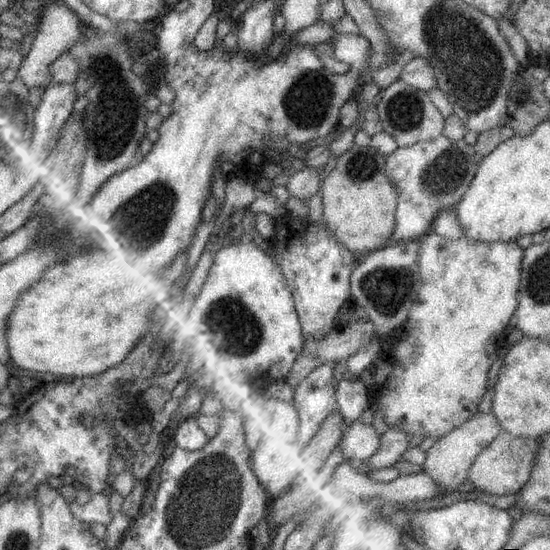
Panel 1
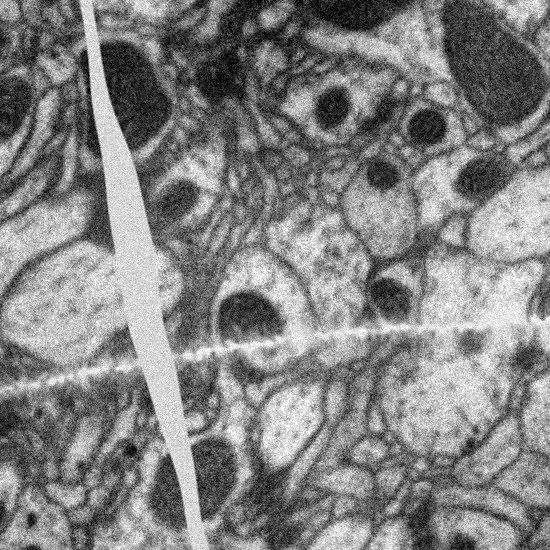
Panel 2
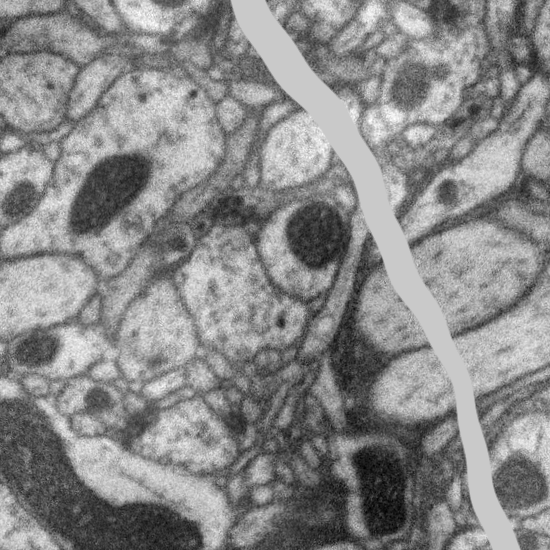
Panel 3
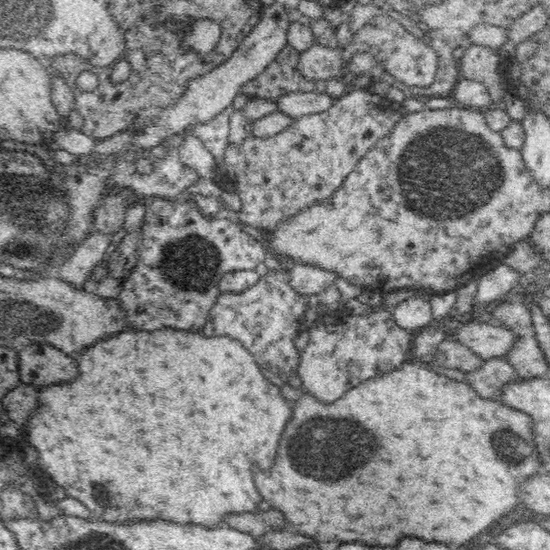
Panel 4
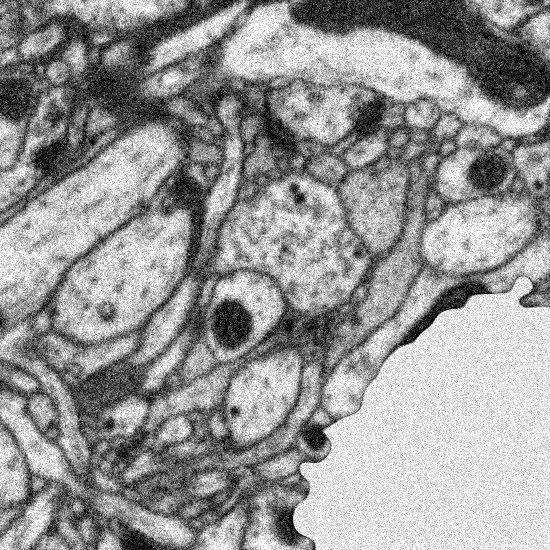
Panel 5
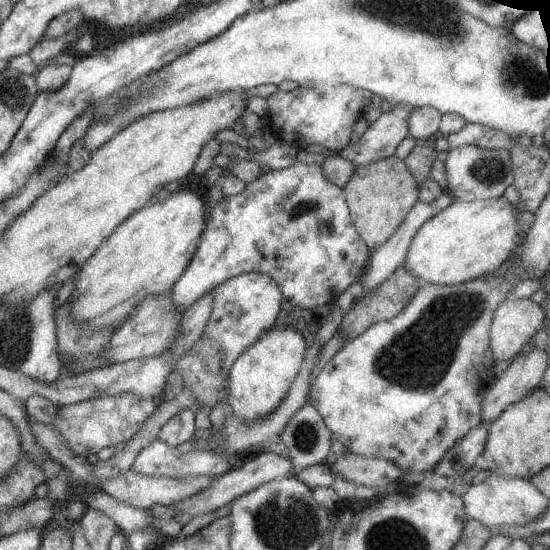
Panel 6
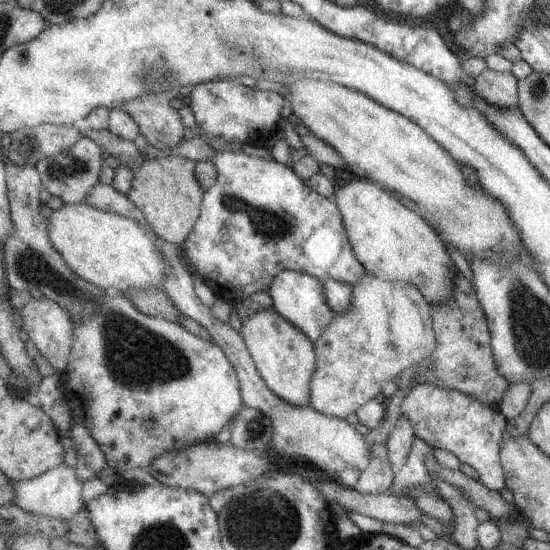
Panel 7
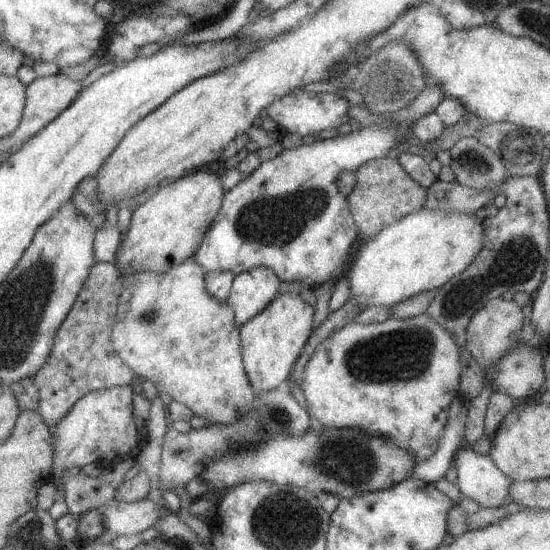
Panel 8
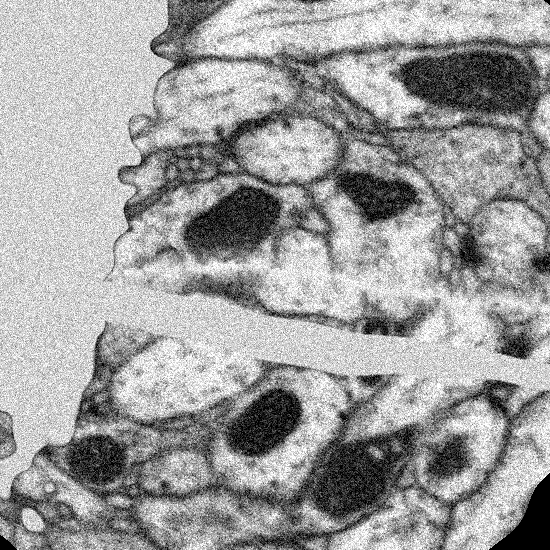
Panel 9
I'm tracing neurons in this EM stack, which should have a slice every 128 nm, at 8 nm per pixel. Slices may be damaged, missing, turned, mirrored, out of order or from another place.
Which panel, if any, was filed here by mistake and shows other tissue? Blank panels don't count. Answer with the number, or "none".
4

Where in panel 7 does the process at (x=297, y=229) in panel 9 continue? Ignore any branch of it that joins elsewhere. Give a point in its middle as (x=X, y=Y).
(x=298, y=297)

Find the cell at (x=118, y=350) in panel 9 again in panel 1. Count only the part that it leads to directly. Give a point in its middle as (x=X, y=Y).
(x=359, y=206)

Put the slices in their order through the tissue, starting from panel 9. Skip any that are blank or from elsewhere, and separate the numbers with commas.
9, 8, 7, 6, 5, 3, 2, 1

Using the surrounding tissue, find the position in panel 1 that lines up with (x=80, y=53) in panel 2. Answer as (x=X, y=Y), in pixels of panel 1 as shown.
(x=71, y=58)

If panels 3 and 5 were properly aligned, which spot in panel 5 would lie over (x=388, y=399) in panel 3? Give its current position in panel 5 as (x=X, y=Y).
(x=134, y=177)

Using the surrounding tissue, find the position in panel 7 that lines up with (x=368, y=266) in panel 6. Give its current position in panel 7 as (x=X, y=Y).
(x=181, y=266)

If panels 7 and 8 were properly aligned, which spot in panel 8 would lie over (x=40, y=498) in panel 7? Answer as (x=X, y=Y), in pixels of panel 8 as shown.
(x=509, y=498)

